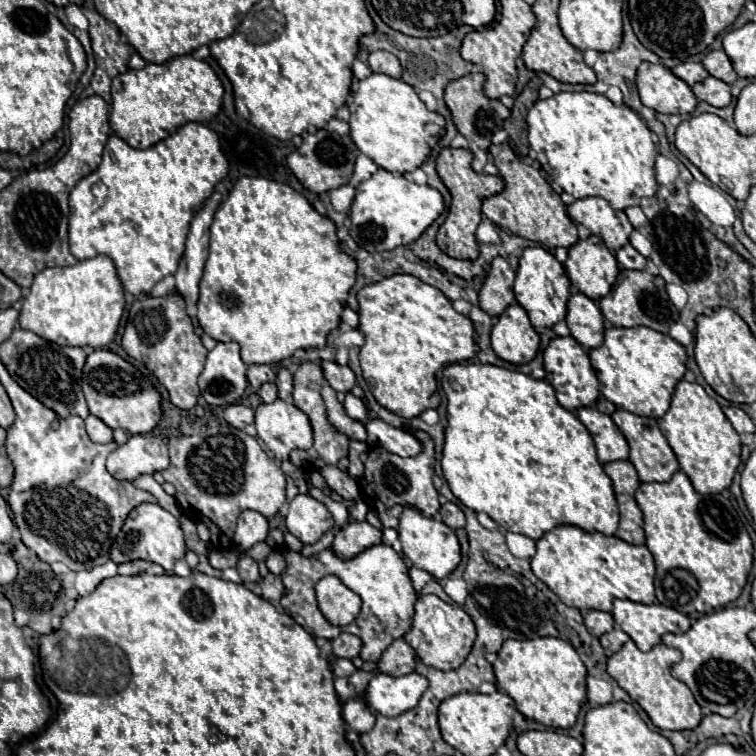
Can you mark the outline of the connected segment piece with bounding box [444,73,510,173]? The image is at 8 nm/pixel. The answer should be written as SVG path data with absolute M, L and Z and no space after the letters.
M468 73L460 79L454 79L450 81L446 87L444 87L444 101L446 101L446 107L450 109L450 115L452 115L452 121L458 129L458 133L462 133L470 145L470 151L474 153L474 161L472 161L472 169L476 173L480 173L488 161L488 147L492 145L492 135L502 129L502 123L504 119L510 115L510 109L506 109L500 101L494 101L494 99L488 99L482 91L482 85L484 85L484 75L482 73Z

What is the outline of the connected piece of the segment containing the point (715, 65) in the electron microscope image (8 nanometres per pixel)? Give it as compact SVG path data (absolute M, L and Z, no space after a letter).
M708 51L702 57L702 65L712 77L722 79L728 85L732 85L738 79L738 75L732 69L732 63L730 63L730 59L728 59L728 55L724 51Z

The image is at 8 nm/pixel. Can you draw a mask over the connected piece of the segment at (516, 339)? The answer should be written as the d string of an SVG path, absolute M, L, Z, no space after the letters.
M510 305L498 317L498 323L492 327L490 341L494 353L514 365L532 361L540 347L540 337L520 305Z

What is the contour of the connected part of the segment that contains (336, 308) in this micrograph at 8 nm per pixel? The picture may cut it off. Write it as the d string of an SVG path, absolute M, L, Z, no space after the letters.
M240 177L234 185L234 189L230 191L230 195L220 203L216 215L214 215L214 223L210 227L210 255L206 259L204 265L204 275L200 281L200 299L198 299L198 323L204 329L204 333L208 333L212 339L216 341L236 341L240 345L240 355L242 361L246 365L252 363L278 363L286 357L290 357L296 349L308 349L308 347L318 347L322 349L326 345L326 337L332 329L338 327L340 323L340 313L346 305L348 299L348 291L352 289L356 281L356 261L342 253L338 237L336 237L336 225L314 211L314 207L300 195L296 193L292 187L284 185L284 183L276 183L272 179L264 179L264 177Z

